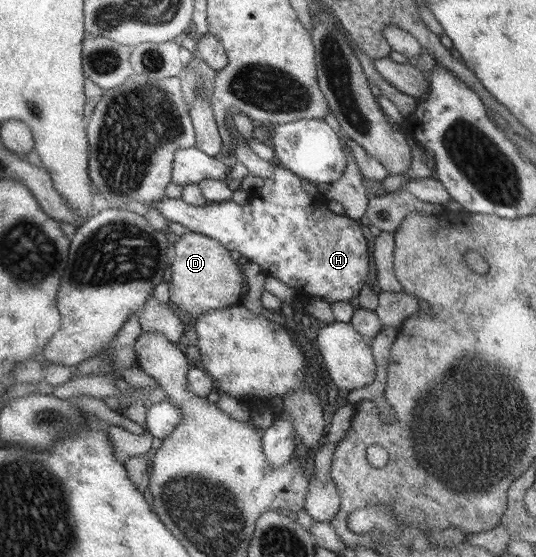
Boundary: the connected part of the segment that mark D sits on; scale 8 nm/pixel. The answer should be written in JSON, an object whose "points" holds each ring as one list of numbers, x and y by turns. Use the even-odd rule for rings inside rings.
{"points":[[187,231,173,248,171,284,169,285,171,303,176,304,181,312,199,319,201,315,240,304,243,298,243,269,238,261,233,260,220,242,195,232]]}

